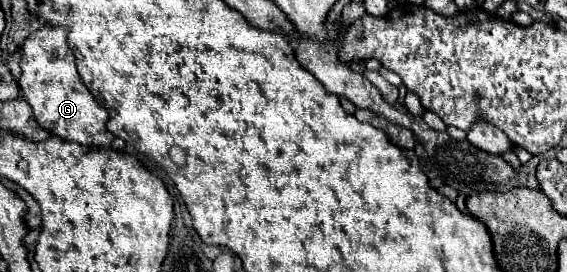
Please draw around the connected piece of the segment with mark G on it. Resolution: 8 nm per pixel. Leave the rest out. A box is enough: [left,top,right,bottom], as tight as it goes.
[19,25,113,147]

